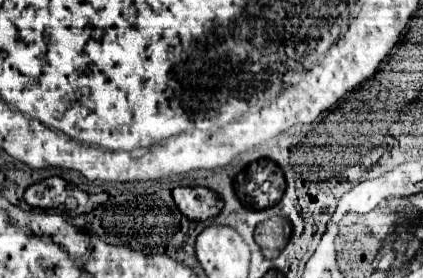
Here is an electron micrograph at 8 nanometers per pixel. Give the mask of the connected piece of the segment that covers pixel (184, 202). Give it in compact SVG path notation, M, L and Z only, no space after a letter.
M177 187L173 189L173 199L189 221L215 219L223 207L221 197L205 187Z

